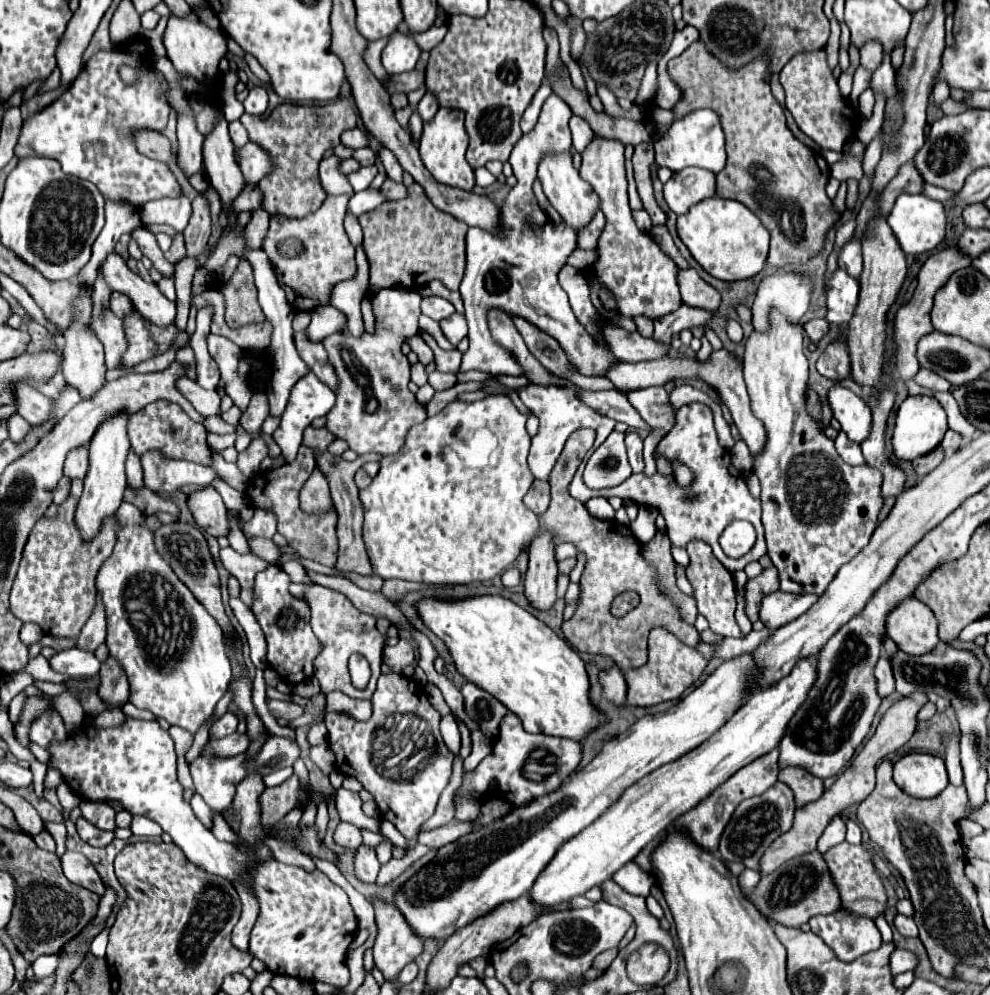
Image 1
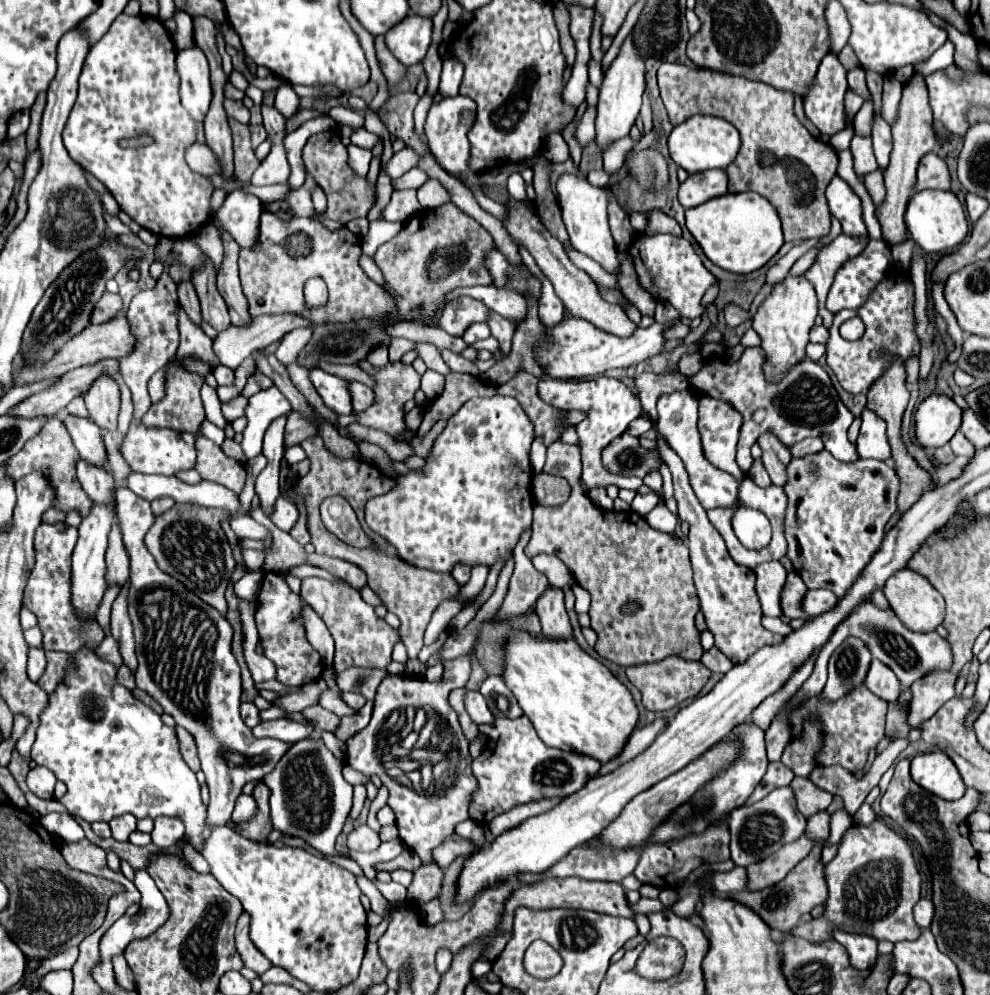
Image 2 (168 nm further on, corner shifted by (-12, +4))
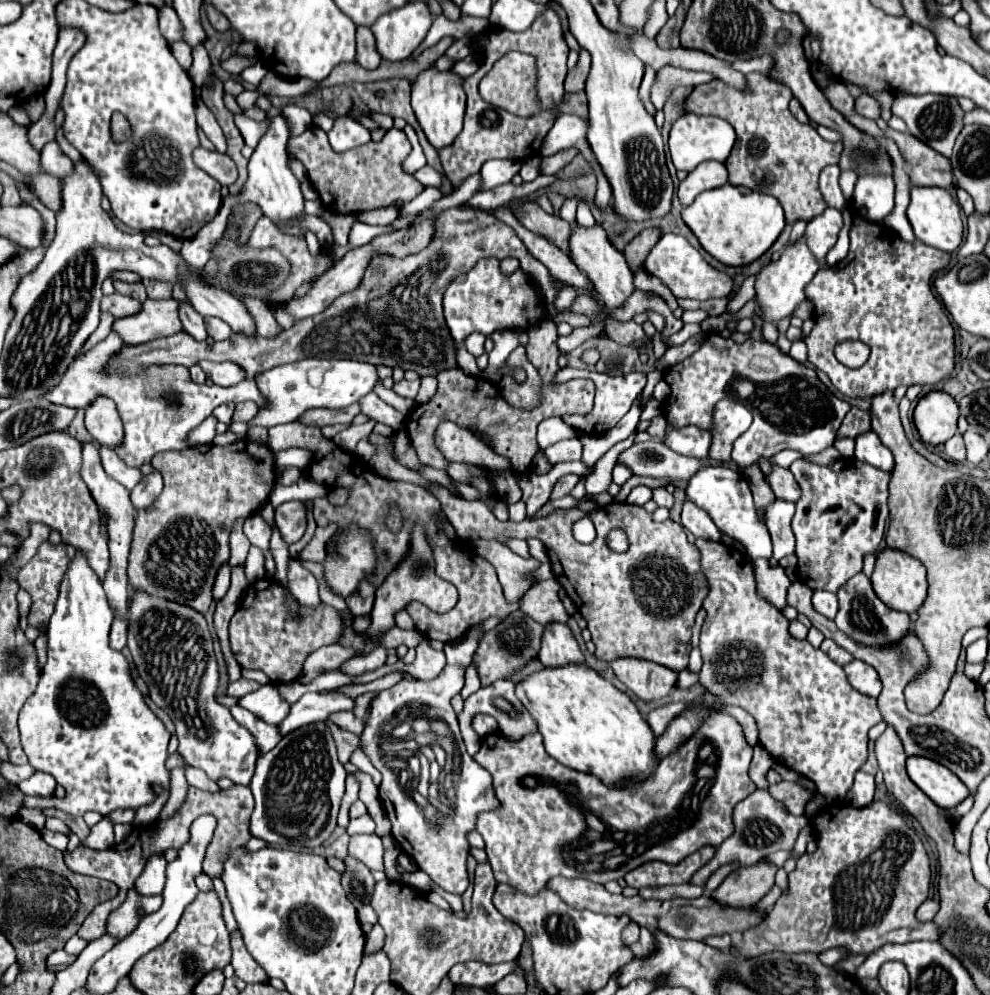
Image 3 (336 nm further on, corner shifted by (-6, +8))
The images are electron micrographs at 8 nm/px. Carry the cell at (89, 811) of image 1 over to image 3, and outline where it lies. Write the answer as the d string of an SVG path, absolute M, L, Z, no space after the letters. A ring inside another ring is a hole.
M116 810L110 814L110 818L114 824L132 824L134 814L136 814L136 810Z

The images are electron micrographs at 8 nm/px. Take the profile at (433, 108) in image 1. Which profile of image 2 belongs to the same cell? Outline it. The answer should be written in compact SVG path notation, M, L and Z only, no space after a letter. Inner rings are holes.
M452 58L444 60L442 78L440 78L440 90L438 90L444 98L458 96L460 82L462 82L462 72L464 72L464 66L460 66L460 62L456 62Z

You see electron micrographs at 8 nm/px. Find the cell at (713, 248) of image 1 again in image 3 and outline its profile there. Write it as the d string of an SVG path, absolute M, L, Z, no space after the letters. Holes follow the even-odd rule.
M732 184L702 192L694 204L682 210L682 218L696 234L702 248L726 266L744 266L760 258L776 242L786 224L782 206L776 198Z

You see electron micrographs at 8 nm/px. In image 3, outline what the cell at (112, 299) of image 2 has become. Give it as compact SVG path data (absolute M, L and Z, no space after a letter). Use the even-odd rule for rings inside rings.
M112 294L112 296L102 298L102 312L112 312L116 318L132 316L132 314L138 314L140 310L142 310L142 302L138 302L130 296Z

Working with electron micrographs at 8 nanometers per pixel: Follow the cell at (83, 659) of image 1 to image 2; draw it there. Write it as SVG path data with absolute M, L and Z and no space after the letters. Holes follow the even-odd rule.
M106 636L104 642L94 648L94 654L96 654L98 658L102 658L104 662L114 664L116 668L122 666L122 656L120 656L120 652L118 652L118 642L116 642L112 636Z

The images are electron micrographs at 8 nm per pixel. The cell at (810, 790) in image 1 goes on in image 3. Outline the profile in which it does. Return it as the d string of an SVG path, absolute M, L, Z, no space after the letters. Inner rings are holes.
M780 782L780 784L772 784L770 786L770 794L782 802L790 814L794 816L800 816L804 814L804 808L806 808L806 802L812 798L812 792L804 790L802 786L798 786L796 782Z

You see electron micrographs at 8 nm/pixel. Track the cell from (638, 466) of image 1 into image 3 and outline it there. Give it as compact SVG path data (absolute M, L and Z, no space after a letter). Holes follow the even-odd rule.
M656 488L656 490L654 490L654 502L656 502L658 506L664 506L664 508L672 510L672 506L674 506L674 496L672 496L670 492L666 492L666 488Z

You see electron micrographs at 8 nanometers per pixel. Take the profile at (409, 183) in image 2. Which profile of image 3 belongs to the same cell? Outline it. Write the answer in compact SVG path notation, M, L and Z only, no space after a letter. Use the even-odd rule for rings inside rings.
M424 166L422 170L418 170L414 178L418 178L424 186L442 186L444 182L444 176L438 170L434 170L432 166Z

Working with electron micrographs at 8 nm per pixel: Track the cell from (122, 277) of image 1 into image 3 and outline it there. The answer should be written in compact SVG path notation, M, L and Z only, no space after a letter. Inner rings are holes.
M206 360L206 362L200 362L200 366L214 384L224 386L224 388L246 380L246 372L234 362L220 362L218 364L218 362L208 362Z

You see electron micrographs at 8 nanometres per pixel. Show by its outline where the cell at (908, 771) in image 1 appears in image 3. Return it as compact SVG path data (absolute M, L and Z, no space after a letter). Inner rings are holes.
M908 758L908 776L914 780L916 786L940 808L948 810L958 806L970 790L960 782L960 778L954 778L950 770L934 760L928 758Z

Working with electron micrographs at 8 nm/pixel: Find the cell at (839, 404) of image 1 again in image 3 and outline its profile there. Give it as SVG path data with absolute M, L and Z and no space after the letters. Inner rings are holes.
M866 434L862 438L856 438L856 454L854 454L860 462L866 462L878 470L884 472L892 472L894 470L894 458L890 454L890 450L886 446L882 446L882 442L878 442L876 434Z

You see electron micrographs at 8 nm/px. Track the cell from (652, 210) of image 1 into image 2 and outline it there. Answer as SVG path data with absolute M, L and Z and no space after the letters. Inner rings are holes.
M658 208L650 212L650 224L648 224L648 228L646 228L644 232L646 232L646 234L668 232L668 234L678 234L678 236L682 236L682 230L680 230L678 222L676 222L672 216L668 216L668 214L664 214L662 210L658 210Z

